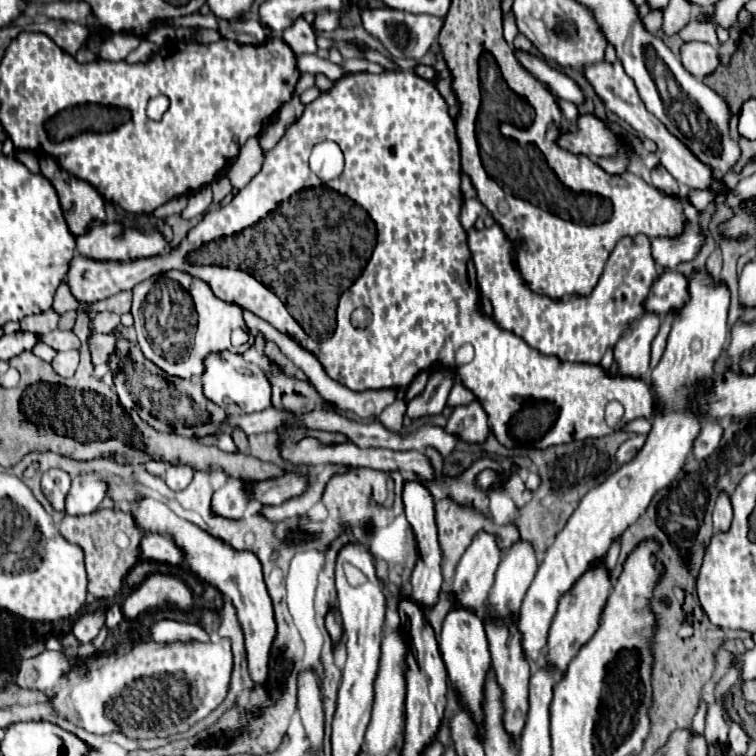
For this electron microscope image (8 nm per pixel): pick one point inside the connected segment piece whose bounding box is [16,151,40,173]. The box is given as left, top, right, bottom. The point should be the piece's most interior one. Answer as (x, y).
(29, 159)

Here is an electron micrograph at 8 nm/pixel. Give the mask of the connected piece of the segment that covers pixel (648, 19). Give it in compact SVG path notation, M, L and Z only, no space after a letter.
M652 11L652 13L648 13L648 15L644 17L644 29L646 29L648 33L656 35L658 29L660 29L660 25L662 25L662 13L660 13L660 11Z

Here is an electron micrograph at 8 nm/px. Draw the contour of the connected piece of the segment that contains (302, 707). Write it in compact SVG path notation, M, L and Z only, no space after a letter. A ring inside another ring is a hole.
M302 673L298 683L298 711L302 717L302 725L306 729L306 737L310 741L310 753L318 753L322 747L324 735L324 707L322 693L318 689L318 681L314 673Z

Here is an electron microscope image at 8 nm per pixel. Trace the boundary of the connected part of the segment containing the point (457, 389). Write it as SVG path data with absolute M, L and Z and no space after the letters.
M454 383L452 391L450 391L450 397L448 397L448 407L450 409L456 409L456 407L468 405L472 401L474 401L474 395L468 389L464 389L460 383Z

